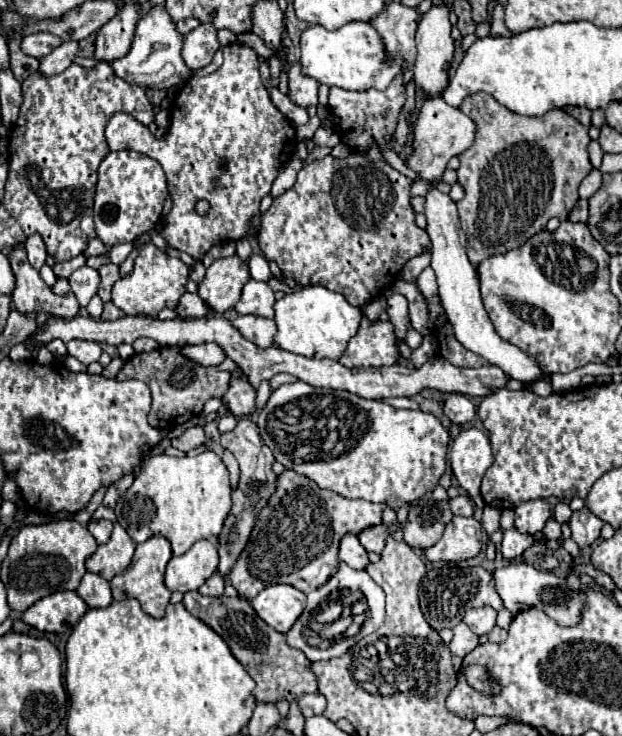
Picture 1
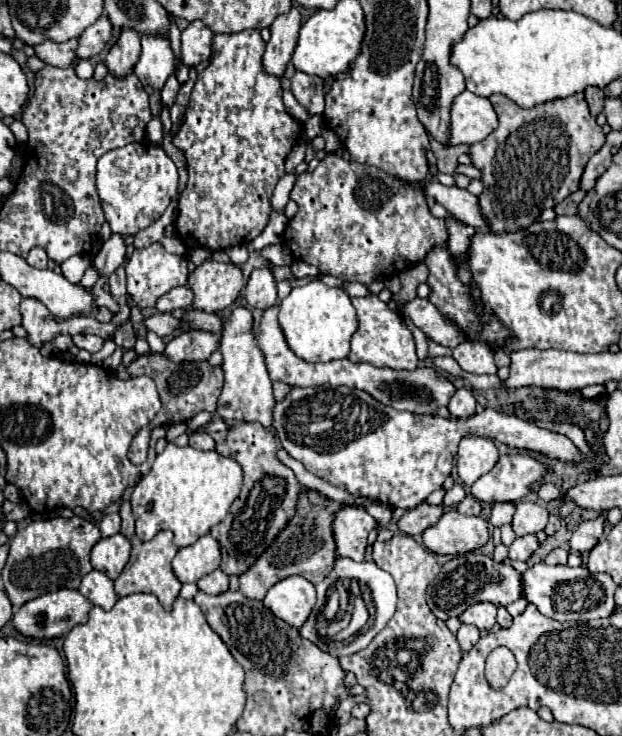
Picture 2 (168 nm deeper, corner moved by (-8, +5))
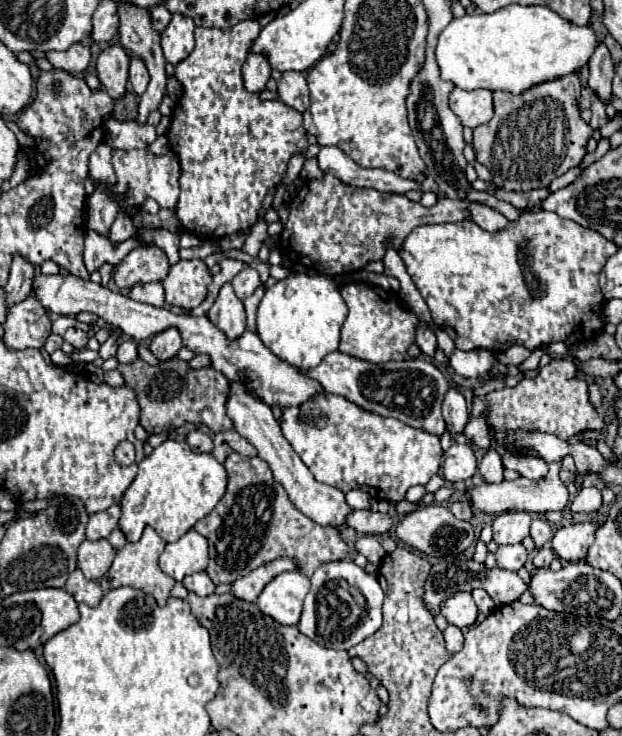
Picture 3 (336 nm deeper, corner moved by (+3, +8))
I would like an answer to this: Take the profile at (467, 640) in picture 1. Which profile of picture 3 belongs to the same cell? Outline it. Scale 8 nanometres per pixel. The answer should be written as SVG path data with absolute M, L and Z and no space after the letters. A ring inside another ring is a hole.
M448 625L448 627L444 629L444 639L446 639L446 649L448 649L450 653L458 653L458 651L462 649L464 637L462 637L462 631L460 631L456 625Z

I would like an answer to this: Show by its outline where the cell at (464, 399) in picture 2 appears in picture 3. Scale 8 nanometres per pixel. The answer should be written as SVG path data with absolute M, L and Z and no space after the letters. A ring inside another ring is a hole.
M448 389L442 405L442 415L446 421L446 429L452 433L462 433L468 423L468 409L466 399L458 389Z

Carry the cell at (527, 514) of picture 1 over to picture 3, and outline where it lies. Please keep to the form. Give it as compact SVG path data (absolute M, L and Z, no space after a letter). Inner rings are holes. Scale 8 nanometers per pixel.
M504 511L494 517L494 541L498 545L504 543L518 543L530 531L530 515L526 511Z

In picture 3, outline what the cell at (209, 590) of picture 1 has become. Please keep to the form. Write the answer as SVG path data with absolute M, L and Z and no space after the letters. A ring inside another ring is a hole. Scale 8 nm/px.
M206 571L188 575L188 577L184 577L182 583L188 591L194 591L196 595L212 595L214 593L214 583L212 583L212 579L208 577Z

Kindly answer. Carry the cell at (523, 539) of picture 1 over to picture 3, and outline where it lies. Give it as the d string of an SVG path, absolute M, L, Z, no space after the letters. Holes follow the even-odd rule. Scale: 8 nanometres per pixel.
M522 543L516 545L500 545L496 551L496 565L508 571L518 571L526 563L526 547Z

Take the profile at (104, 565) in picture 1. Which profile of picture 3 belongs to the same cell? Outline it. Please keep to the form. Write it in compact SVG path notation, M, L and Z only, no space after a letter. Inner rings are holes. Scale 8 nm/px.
M108 539L84 541L78 549L78 567L84 571L88 579L98 581L112 565L116 551L108 543Z

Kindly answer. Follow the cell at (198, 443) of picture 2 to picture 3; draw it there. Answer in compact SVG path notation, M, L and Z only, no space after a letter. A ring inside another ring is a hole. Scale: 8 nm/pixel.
M198 429L186 433L186 443L190 445L190 449L192 449L194 453L212 453L212 449L214 449L212 439L210 439L206 433L198 431Z

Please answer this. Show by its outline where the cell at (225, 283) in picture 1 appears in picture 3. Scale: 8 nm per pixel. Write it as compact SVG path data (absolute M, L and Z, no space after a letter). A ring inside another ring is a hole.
M202 259L178 261L170 267L168 277L162 281L166 303L182 309L194 309L208 297L212 273Z

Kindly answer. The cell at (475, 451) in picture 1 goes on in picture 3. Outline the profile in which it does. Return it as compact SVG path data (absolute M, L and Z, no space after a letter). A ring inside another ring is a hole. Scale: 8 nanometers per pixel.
M456 443L444 453L444 467L442 475L450 483L462 483L468 481L476 475L478 471L478 461L474 447L470 443Z

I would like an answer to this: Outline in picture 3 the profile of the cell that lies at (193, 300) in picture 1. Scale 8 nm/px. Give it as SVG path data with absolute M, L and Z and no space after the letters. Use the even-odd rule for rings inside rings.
M146 283L146 285L134 285L132 291L130 291L130 297L134 301L140 301L140 303L148 303L148 305L164 305L164 287L162 283Z

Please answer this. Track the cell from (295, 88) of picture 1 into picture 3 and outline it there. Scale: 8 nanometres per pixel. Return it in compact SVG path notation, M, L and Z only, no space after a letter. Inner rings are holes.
M298 71L282 73L282 79L278 81L278 95L284 105L300 113L304 113L310 107L310 93L308 93L304 73L298 73Z

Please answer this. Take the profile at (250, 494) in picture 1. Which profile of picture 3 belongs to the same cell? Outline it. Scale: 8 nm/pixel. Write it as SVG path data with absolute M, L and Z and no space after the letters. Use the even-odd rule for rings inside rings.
M232 451L226 461L224 467L228 471L228 489L226 495L220 499L220 503L214 507L214 511L210 515L206 515L204 519L200 519L194 525L194 531L198 531L200 535L204 535L208 539L210 545L210 563L206 567L206 573L210 575L210 579L218 585L218 583L232 583L238 577L254 571L256 567L270 563L278 557L292 557L298 561L298 571L306 577L310 577L320 565L330 563L330 561L342 561L348 555L348 547L344 545L344 541L340 539L340 533L332 527L322 527L316 525L312 519L304 517L304 513L300 513L292 501L288 501L288 495L284 493L282 485L276 485L276 479L272 477L272 469L268 469L268 463L260 457L244 457L236 451Z

